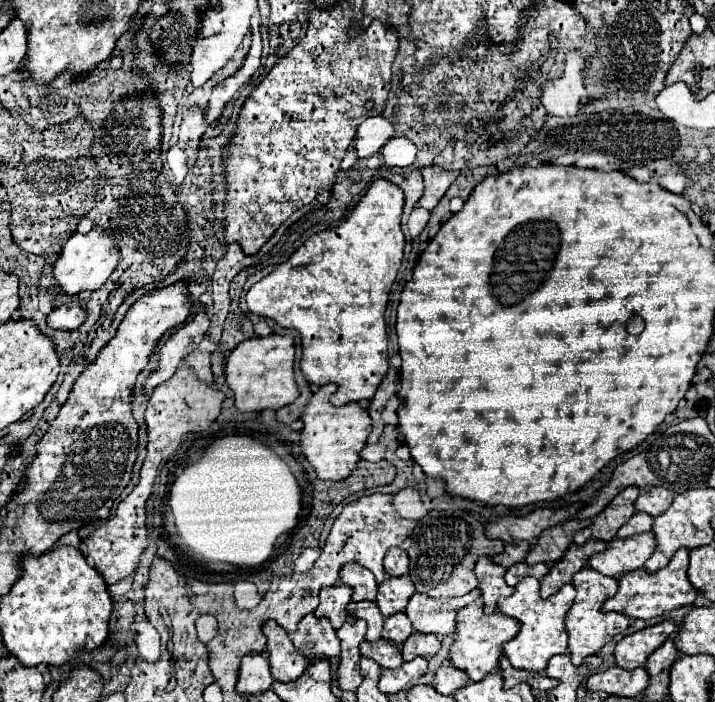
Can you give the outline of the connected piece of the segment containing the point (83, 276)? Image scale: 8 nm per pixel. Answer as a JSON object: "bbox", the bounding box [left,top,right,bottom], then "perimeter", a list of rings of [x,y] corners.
{"bbox":[54,227,120,295],"perimeter":[[[94,227],[88,233],[74,233],[66,241],[58,261],[54,263],[54,277],[60,289],[68,295],[78,295],[80,291],[96,291],[112,275],[112,271],[118,265],[118,259],[120,259],[120,253],[118,253],[116,239],[108,231]]]}

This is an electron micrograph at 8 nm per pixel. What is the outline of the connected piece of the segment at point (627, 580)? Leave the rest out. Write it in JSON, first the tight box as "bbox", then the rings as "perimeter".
{"bbox":[602,549,698,619],"perimeter":[[[678,549],[674,553],[674,557],[670,559],[670,563],[656,573],[648,573],[646,569],[638,569],[638,571],[630,571],[626,575],[620,575],[616,595],[610,597],[602,605],[602,611],[606,611],[606,613],[618,611],[618,613],[622,613],[626,617],[634,617],[634,619],[652,619],[652,617],[660,617],[668,611],[674,611],[678,607],[692,605],[696,595],[698,595],[696,589],[688,581],[688,551]]]}

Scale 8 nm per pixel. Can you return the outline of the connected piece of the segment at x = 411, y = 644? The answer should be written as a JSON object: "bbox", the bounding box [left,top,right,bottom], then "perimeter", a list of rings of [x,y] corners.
{"bbox":[402,631,440,661],"perimeter":[[[414,631],[404,643],[402,643],[402,659],[412,661],[414,657],[432,657],[440,651],[440,641],[436,635],[422,635]]]}

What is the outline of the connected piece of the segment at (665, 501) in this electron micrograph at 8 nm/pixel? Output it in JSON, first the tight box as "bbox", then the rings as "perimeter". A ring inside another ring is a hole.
{"bbox":[634,487,674,517],"perimeter":[[[654,487],[650,491],[642,491],[634,505],[636,505],[636,511],[658,517],[672,505],[672,501],[674,501],[674,491],[666,487]]]}

